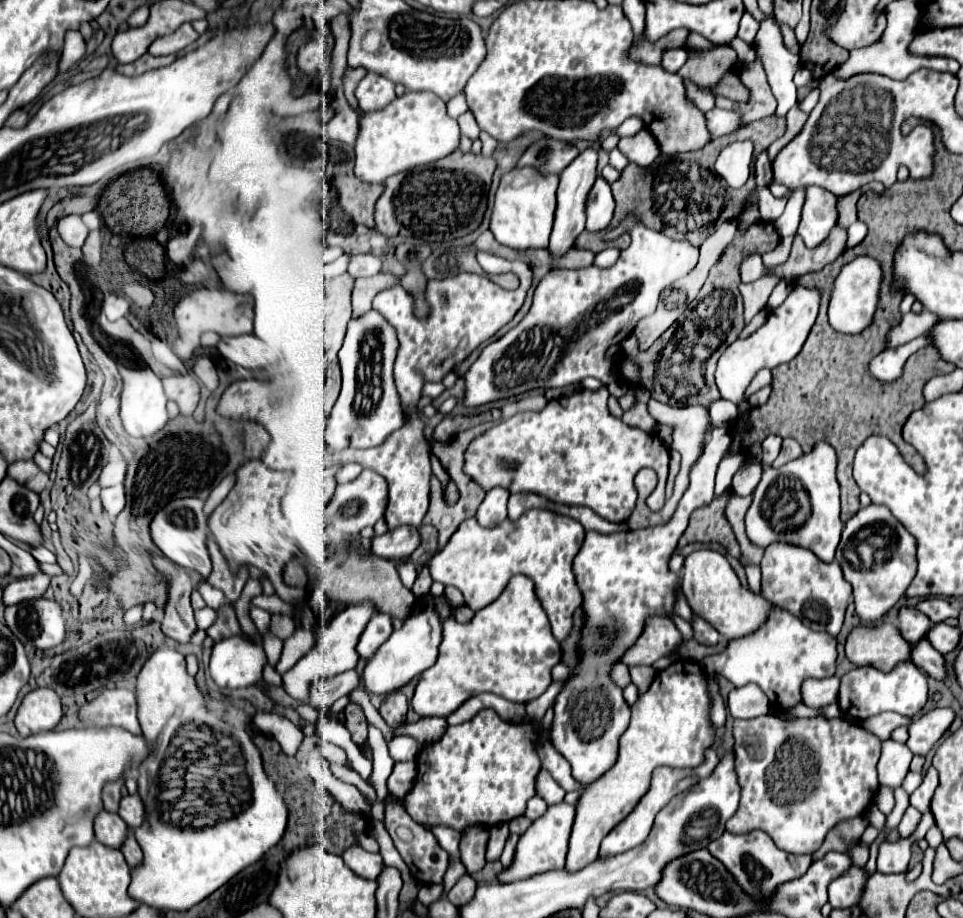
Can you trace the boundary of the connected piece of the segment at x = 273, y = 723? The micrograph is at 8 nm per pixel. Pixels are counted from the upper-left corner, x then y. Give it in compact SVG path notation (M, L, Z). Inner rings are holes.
M257 712L255 714L255 726L275 738L279 744L281 744L281 750L287 754L287 756L293 756L299 748L299 742L301 742L301 730L299 726L295 726L291 720L287 720L285 716L279 716L279 714L269 714L269 712Z

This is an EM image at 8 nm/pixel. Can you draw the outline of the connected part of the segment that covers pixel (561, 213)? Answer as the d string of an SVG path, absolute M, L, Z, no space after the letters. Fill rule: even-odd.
M595 148L583 150L579 158L575 158L575 162L571 162L571 166L567 166L567 170L563 170L563 174L559 176L557 210L555 210L555 222L553 222L553 232L549 240L549 252L553 256L563 256L569 248L573 248L575 238L585 230L585 202L587 202L589 190L595 184L595 178L597 178L597 150Z

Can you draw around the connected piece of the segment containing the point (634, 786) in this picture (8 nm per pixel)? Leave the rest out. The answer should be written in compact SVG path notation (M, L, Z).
M677 660L661 670L649 690L631 706L631 724L621 736L619 760L603 778L593 782L577 804L577 816L569 840L567 872L577 872L591 864L599 854L601 840L613 830L619 818L627 816L647 792L655 766L687 768L703 760L705 748L713 744L713 726L707 722L707 686L705 672L697 662Z

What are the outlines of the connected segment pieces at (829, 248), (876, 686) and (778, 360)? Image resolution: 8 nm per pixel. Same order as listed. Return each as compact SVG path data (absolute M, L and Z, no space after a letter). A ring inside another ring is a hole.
M839 224L831 230L827 240L823 240L823 244L819 244L811 250L803 244L803 240L795 238L787 262L771 269L770 272L780 278L789 280L789 282L797 280L803 274L819 272L819 270L823 270L823 266L827 266L839 254L845 252L845 242L847 242L847 230Z
M903 660L899 662L891 672L881 672L873 666L859 666L847 672L841 678L841 690L839 690L839 708L845 716L853 720L865 720L881 712L897 712L903 716L915 716L921 712L921 708L927 704L927 676L923 670L919 670L913 662Z
M795 284L787 300L777 310L769 312L767 322L757 332L753 332L745 340L735 340L723 352L723 356L717 363L717 372L715 372L717 388L725 400L735 400L741 420L749 420L747 414L751 412L751 404L743 392L743 376L755 376L761 368L775 368L779 364L793 360L799 354L803 342L807 340L817 320L817 314L819 314L819 290ZM735 392L743 392L743 394L735 394Z

